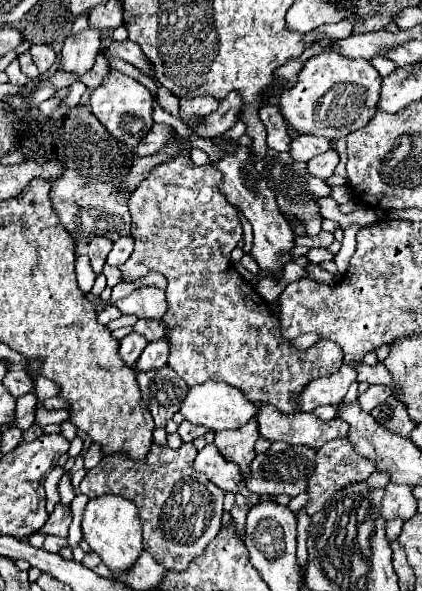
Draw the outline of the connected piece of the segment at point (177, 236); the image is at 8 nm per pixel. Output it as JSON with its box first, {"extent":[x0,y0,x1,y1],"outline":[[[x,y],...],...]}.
{"extent":[119,156,343,412],"outline":[[[177,156],[153,170],[129,198],[129,210],[133,216],[131,236],[135,250],[131,258],[119,266],[125,280],[139,280],[151,270],[161,272],[167,278],[167,312],[162,318],[165,324],[165,340],[171,346],[169,366],[177,372],[187,386],[197,386],[207,380],[219,380],[235,386],[247,400],[259,404],[271,404],[281,412],[299,412],[291,402],[307,382],[333,374],[343,364],[343,350],[335,342],[321,340],[309,348],[309,352],[297,350],[289,340],[281,338],[279,318],[275,318],[269,306],[263,306],[263,298],[255,294],[255,288],[243,280],[231,266],[231,250],[243,238],[243,228],[237,218],[237,210],[227,202],[219,190],[221,172],[211,166],[195,166],[189,156]]]}

